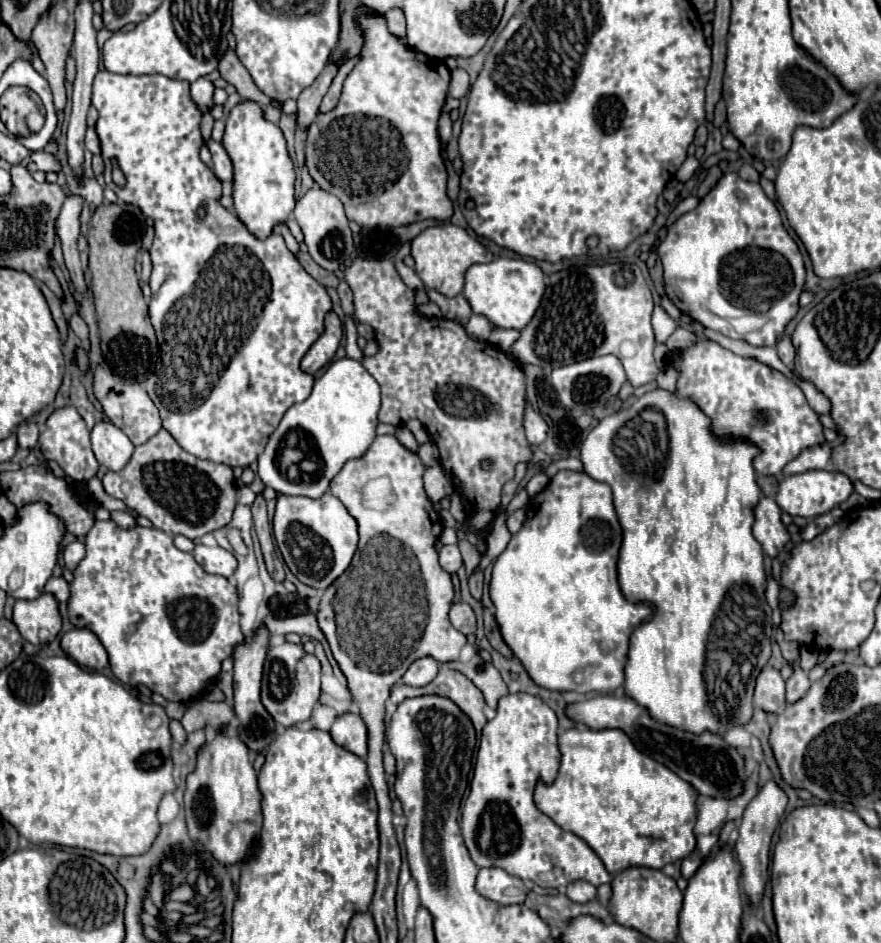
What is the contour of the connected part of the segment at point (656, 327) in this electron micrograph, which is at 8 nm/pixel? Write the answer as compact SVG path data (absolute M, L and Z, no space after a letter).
M657 306L655 308L655 312L653 312L653 332L655 332L655 342L657 344L665 344L665 340L673 334L673 330L675 330L677 326L675 326L675 322L667 316L667 312L661 308L661 306Z

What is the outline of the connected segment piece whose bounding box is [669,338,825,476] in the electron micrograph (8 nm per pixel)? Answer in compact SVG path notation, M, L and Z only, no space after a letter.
M699 338L687 350L675 352L671 356L669 364L671 364L673 370L679 372L679 376L677 376L677 396L695 402L699 406L699 410L703 410L703 414L707 414L711 418L711 432L719 440L745 438L745 440L749 440L751 444L755 444L761 450L753 458L753 468L755 468L757 474L761 474L761 476L763 474L779 476L781 470L783 470L783 466L787 462L791 462L793 458L797 458L801 450L825 442L823 426L819 422L819 416L807 404L805 394L797 386L797 382L791 380L791 378L787 378L785 374L781 374L781 372L777 372L777 370L761 364L755 358L737 356L731 350L719 346L717 342Z

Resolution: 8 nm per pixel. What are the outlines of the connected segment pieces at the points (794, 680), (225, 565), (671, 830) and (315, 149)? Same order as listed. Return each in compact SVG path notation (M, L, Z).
M797 662L791 664L793 666L793 674L787 680L787 702L797 702L811 686L807 672L801 670L801 666Z
M197 544L195 550L193 550L193 558L197 560L197 564L209 572L209 574L219 574L219 576L225 576L229 578L235 568L237 568L237 560L231 552L215 546L215 548L207 548L203 544Z
M571 728L559 734L559 752L561 764L557 778L551 784L545 784L543 780L537 782L533 794L535 806L559 828L583 838L589 848L603 860L605 868L611 874L617 874L631 866L647 866L659 870L665 864L687 858L695 850L697 840L693 826L697 820L697 792L673 770L667 770L667 766L641 754L625 732Z
M357 14L355 24L363 34L359 62L343 82L339 104L327 114L317 114L311 124L305 144L305 164L313 180L343 202L347 218L363 228L405 226L427 218L449 220L453 202L445 192L447 170L437 134L437 120L451 78L449 68L435 58L411 50L403 38L387 30L387 20L381 14Z

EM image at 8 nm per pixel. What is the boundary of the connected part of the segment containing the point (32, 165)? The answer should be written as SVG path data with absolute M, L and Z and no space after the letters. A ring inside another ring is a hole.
M41 150L41 152L29 156L29 170L31 170L31 172L35 172L35 170L43 170L43 172L55 170L55 172L59 172L59 170L61 170L61 162L59 162L59 166L57 166L55 156L53 156L53 154L47 154L45 150Z

